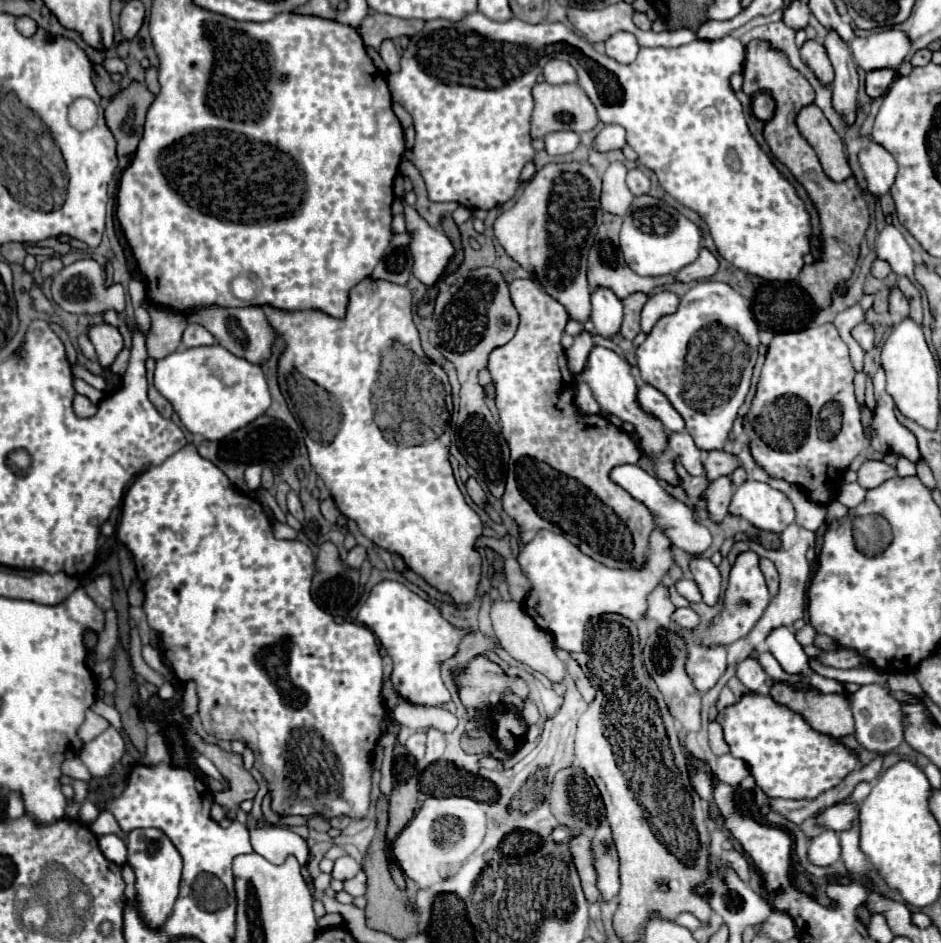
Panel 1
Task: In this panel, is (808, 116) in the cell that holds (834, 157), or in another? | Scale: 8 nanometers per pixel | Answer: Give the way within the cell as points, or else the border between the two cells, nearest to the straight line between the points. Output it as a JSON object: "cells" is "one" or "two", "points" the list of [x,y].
{"cells":"one","points":[[820,135]]}

